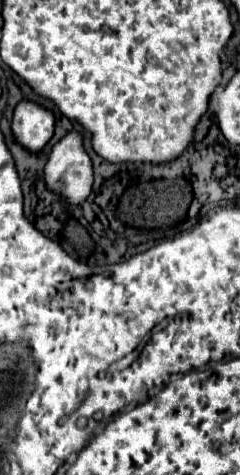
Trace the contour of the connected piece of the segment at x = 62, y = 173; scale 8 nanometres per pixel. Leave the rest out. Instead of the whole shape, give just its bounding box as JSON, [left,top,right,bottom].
[44,130,92,204]

